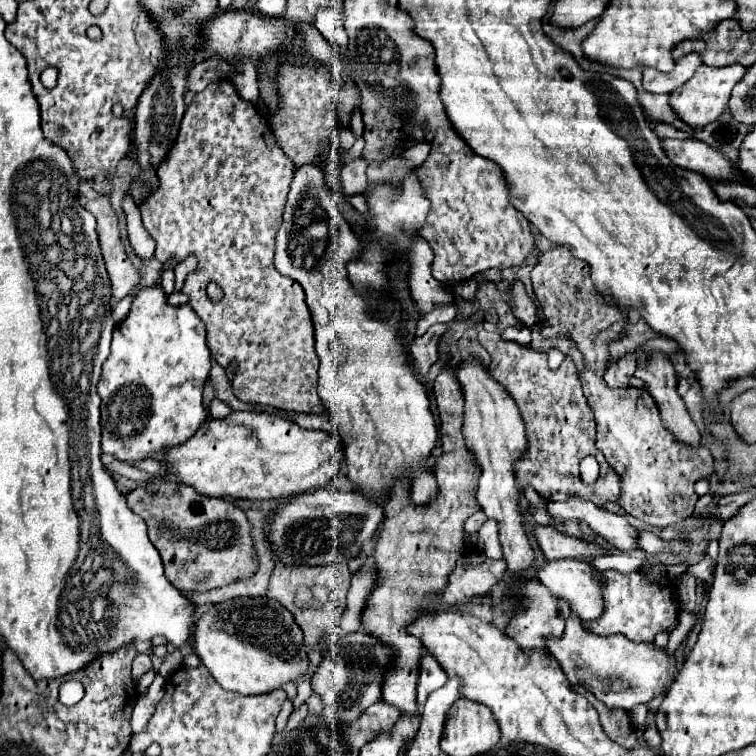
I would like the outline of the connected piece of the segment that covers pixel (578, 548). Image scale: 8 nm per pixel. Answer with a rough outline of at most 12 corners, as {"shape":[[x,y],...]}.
{"shape":[[553,526],[533,534],[545,558],[607,554],[597,544],[565,536]]}

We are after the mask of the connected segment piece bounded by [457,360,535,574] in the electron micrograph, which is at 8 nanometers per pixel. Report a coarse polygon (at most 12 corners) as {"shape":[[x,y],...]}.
{"shape":[[475,360],[457,366],[463,436],[483,468],[477,500],[499,522],[513,574],[533,566],[515,462],[517,404]]}

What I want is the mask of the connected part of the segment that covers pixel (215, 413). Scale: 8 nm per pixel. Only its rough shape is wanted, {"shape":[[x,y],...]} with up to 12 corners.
{"shape":[[213,398],[209,404],[211,418],[225,418],[231,408]]}

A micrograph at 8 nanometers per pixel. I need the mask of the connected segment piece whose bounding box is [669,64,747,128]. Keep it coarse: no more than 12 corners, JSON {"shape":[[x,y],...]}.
{"shape":[[741,64],[699,66],[669,94],[669,106],[691,128],[715,122]]}

